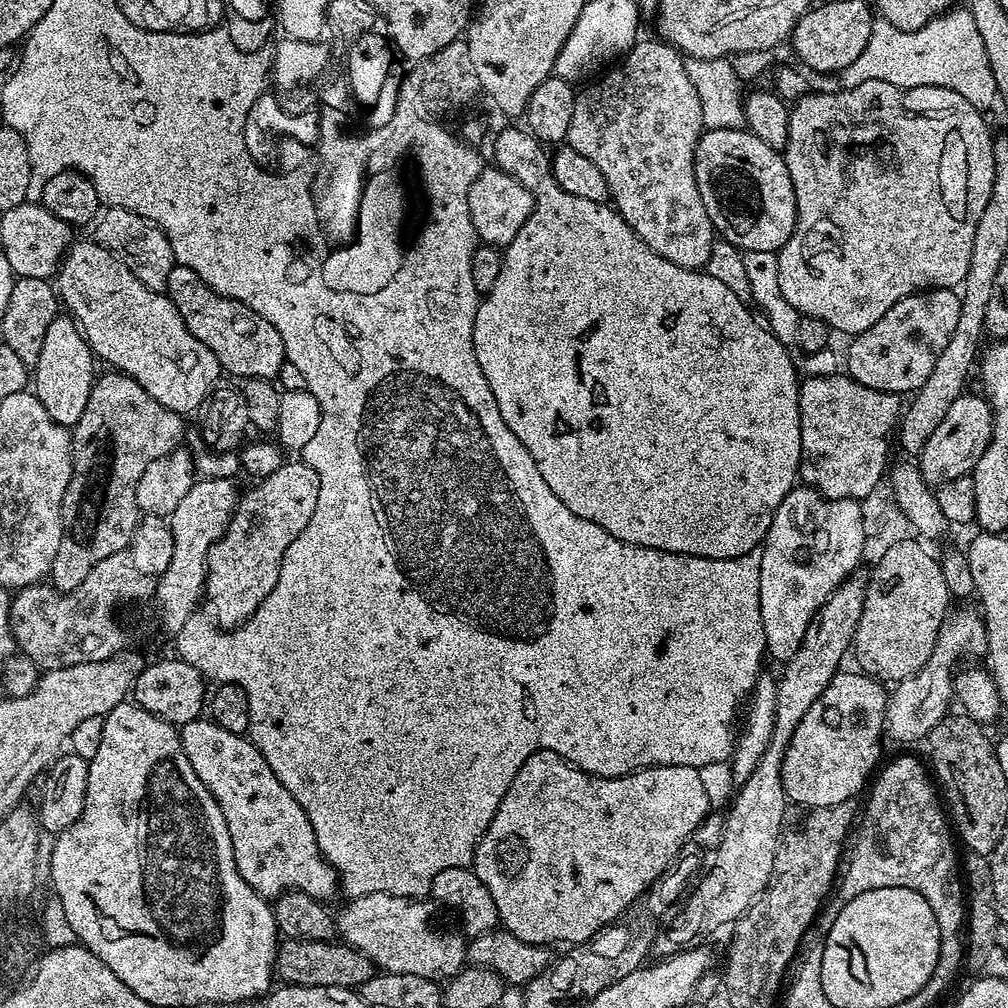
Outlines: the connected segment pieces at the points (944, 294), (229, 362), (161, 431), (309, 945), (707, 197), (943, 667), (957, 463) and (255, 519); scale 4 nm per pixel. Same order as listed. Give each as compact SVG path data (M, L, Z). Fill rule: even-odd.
M934 288L916 292L898 301L870 330L861 332L848 348L847 375L862 386L879 392L915 393L930 378L938 354L946 350L950 334L960 313L960 296L950 288Z
M176 264L170 270L166 293L181 315L182 322L189 328L190 334L213 352L225 373L242 376L245 381L271 381L279 377L280 368L286 362L284 343L278 330L274 330L274 326L266 322L266 318L237 300L228 300L225 296L218 295L198 278L198 274L194 274L194 270L181 264Z
M109 371L109 376L95 377L90 398L92 404L104 404L108 408L108 420L112 420L112 440L116 440L116 480L128 480L124 472L136 472L146 470L150 462L154 462L163 456L169 456L177 451L180 435L184 432L184 424L181 413L159 405L128 375L119 371Z
M288 940L279 945L274 972L281 976L284 984L305 984L306 986L342 986L353 990L370 982L378 969L366 954L343 942L326 940Z
M741 128L707 129L696 147L696 185L702 194L702 206L710 214L715 235L742 253L770 251L779 253L796 225L796 191L790 182L790 170L777 149L766 146L750 130Z
M953 607L945 616L938 630L938 638L934 642L934 650L930 658L926 658L926 666L913 676L907 676L895 685L896 693L891 693L888 701L888 719L886 732L889 737L901 740L904 744L912 744L915 740L923 741L949 715L954 704L954 677L961 667L960 660L972 662L975 656L983 657L988 651L988 627L979 607Z
M966 392L955 399L918 457L918 467L927 484L936 488L953 478L969 475L985 452L992 430L992 408L984 397L978 394L971 396Z
M284 462L268 477L257 479L252 485L253 488L245 496L243 493L237 499L228 527L208 552L202 600L205 605L208 603L208 612L213 616L209 617L221 630L239 628L256 613L258 606L270 594L270 590L274 590L284 551L288 549L290 542L294 542L294 538L298 538L298 534L302 534L302 530L306 530L314 514L314 506L318 506L318 474L314 474L311 466L303 462Z

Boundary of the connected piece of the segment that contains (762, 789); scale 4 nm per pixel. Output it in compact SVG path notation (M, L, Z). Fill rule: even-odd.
M857 570L852 575L845 578L843 584L829 596L828 601L816 612L816 618L810 622L806 634L802 638L802 646L798 648L798 654L790 658L783 665L784 673L778 676L777 684L777 705L774 713L773 737L770 738L769 748L762 755L754 772L738 788L736 798L732 802L732 809L723 817L724 833L721 836L720 845L714 849L716 861L712 864L712 869L704 877L695 881L694 887L683 897L679 905L680 913L673 918L669 924L665 923L660 931L656 933L656 943L654 952L657 957L667 958L676 956L680 952L687 952L690 948L699 948L705 943L707 936L715 934L719 928L735 925L741 916L756 907L764 891L768 888L770 874L774 870L774 858L780 845L780 831L784 825L784 818L790 808L790 801L784 793L784 783L782 782L782 768L784 755L790 746L790 738L794 738L794 730L798 730L798 722L806 718L806 710L818 702L822 690L836 673L841 671L844 655L849 655L853 647L858 622L862 618L864 609L864 599L868 593L868 582L870 576L867 571Z

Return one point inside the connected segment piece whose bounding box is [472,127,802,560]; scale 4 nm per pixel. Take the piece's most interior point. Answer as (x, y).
(653, 403)

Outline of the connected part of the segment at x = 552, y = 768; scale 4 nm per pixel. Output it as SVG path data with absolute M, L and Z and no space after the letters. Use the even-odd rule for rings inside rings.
M540 750L530 754L530 758L526 758L526 762L518 770L510 790L506 790L506 798L502 798L490 826L484 831L483 838L478 842L470 865L472 871L476 873L476 877L482 882L482 886L486 886L486 890L490 890L490 898L494 898L503 931L514 934L514 938L522 938L522 942L527 944L580 946L591 941L588 939L592 935L595 937L597 934L603 933L609 926L617 923L633 907L631 904L648 887L651 889L673 867L672 859L683 850L687 840L691 841L695 837L696 829L710 815L708 788L704 785L704 776L705 773L701 769L690 766L642 768L638 772L630 773L629 776L591 776L590 773L582 771L581 768L575 768L573 764L562 759L557 752ZM568 820L574 822L572 834L566 834L570 830L564 830L564 828L570 828L570 826L564 826Z

